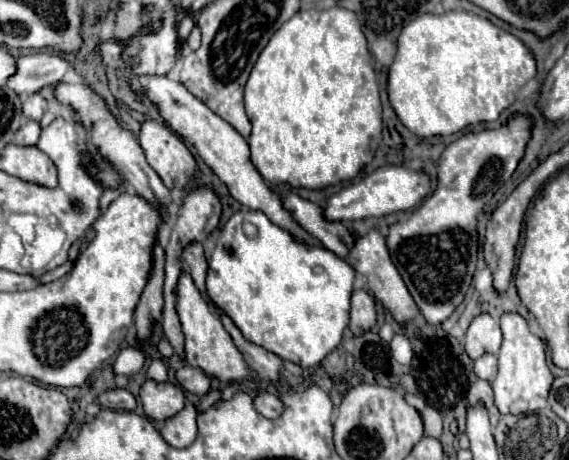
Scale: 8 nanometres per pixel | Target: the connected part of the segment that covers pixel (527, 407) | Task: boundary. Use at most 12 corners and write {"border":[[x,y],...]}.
{"border":[[517,312],[501,316],[493,380],[501,414],[547,406],[545,342]]}

